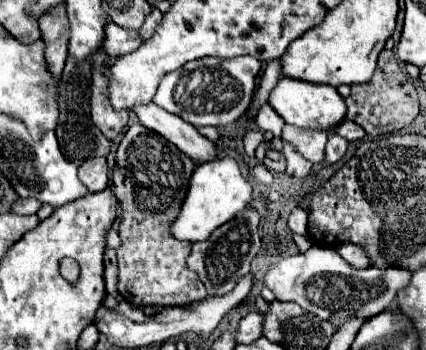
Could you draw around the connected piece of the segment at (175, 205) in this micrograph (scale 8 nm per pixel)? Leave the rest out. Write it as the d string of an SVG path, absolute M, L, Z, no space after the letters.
M131 125L117 147L113 191L123 215L119 225L123 243L117 249L119 293L131 305L185 307L207 297L201 279L185 265L191 245L175 241L169 233L169 225L175 221L187 195L193 169L195 163L187 155L143 125Z

